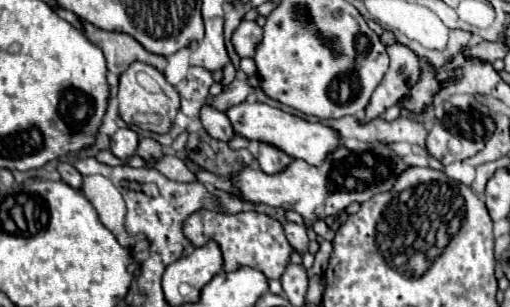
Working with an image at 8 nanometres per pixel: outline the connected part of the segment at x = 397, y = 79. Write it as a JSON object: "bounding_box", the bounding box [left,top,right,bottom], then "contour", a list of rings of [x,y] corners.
{"bounding_box":[359,43,421,123],"contour":[[[401,43],[389,45],[387,53],[391,59],[391,67],[375,89],[363,117],[359,119],[361,123],[369,123],[381,117],[391,105],[399,103],[401,97],[417,83],[417,77],[421,73],[421,61],[409,47]]]}

